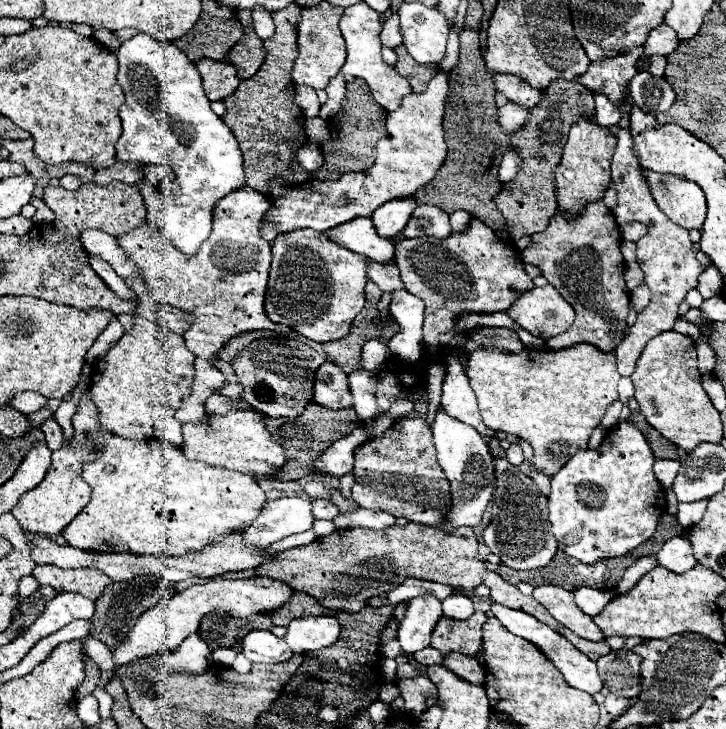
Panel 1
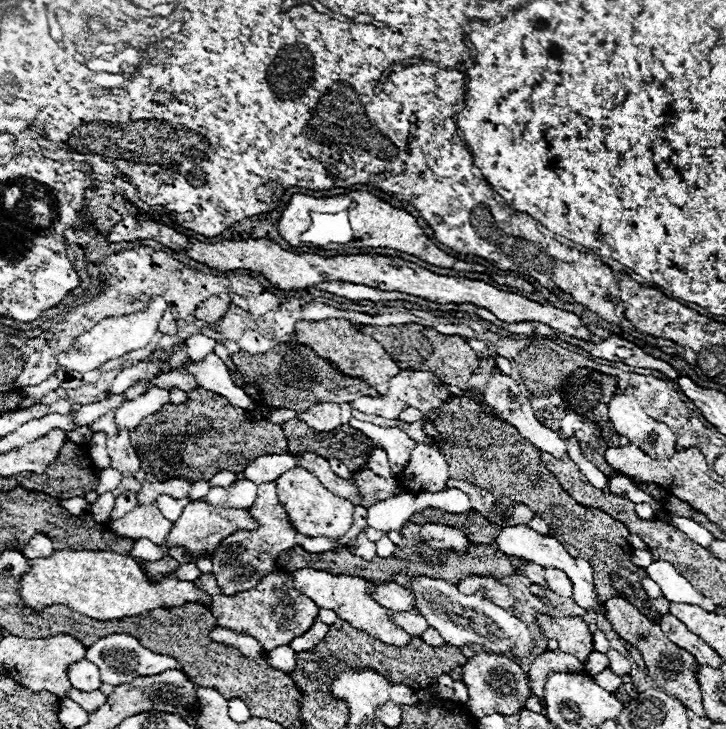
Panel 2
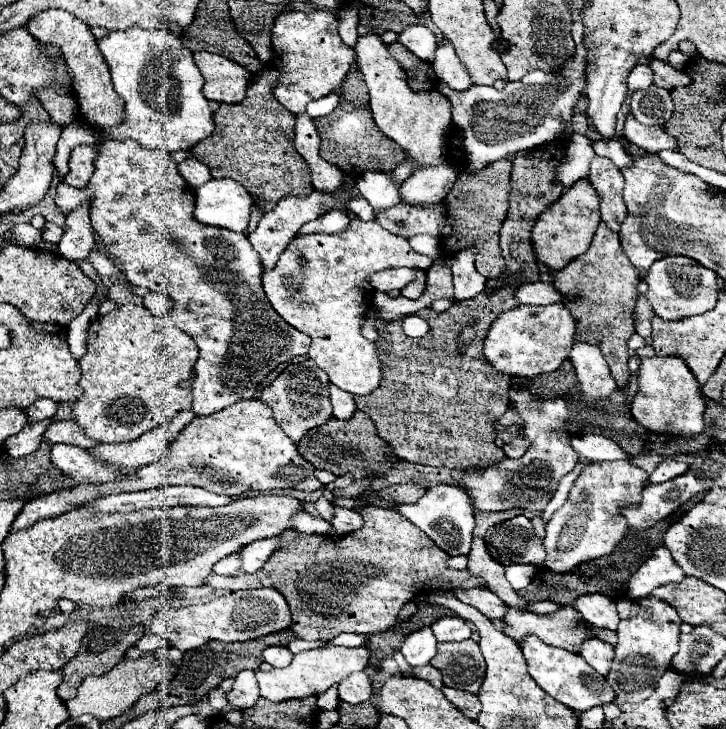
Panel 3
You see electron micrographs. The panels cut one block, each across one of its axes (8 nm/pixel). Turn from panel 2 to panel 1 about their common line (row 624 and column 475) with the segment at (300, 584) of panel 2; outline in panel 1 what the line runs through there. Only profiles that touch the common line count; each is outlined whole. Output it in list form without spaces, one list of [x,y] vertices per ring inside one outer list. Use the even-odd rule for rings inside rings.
[[[576,344],[556,352],[524,348],[520,354],[480,348],[468,358],[468,378],[478,398],[480,416],[486,428],[516,434],[518,438],[528,440],[534,448],[534,456],[530,460],[532,466],[546,476],[554,476],[578,450],[586,450],[594,428],[600,426],[606,406],[618,398],[616,386],[620,374],[616,370],[616,356],[612,352],[604,354],[590,344]]]

